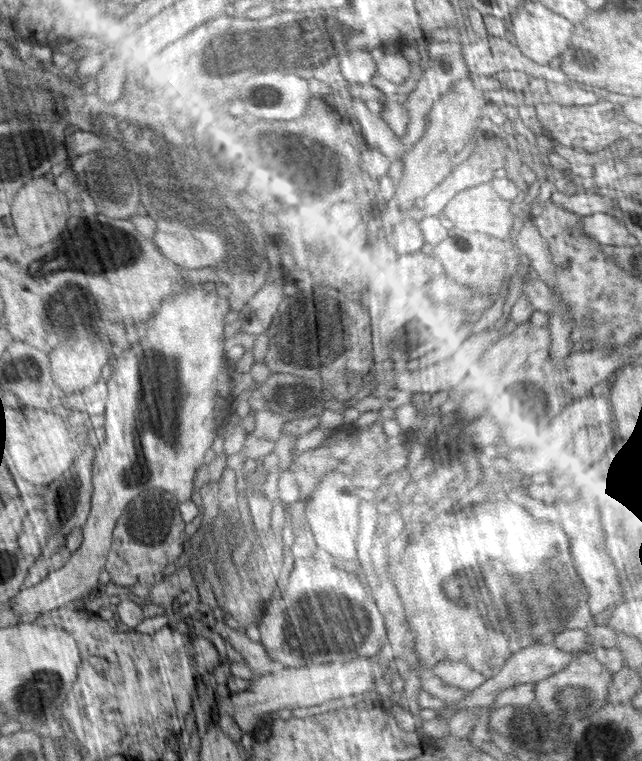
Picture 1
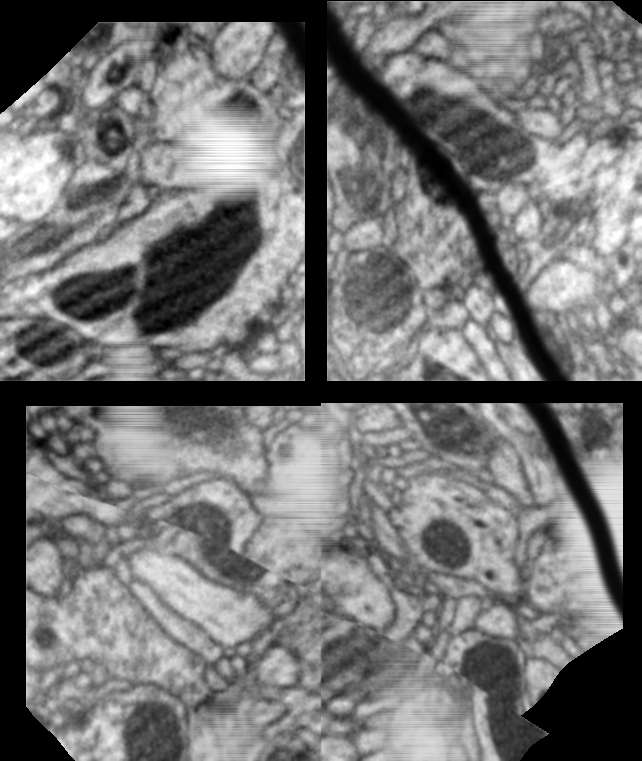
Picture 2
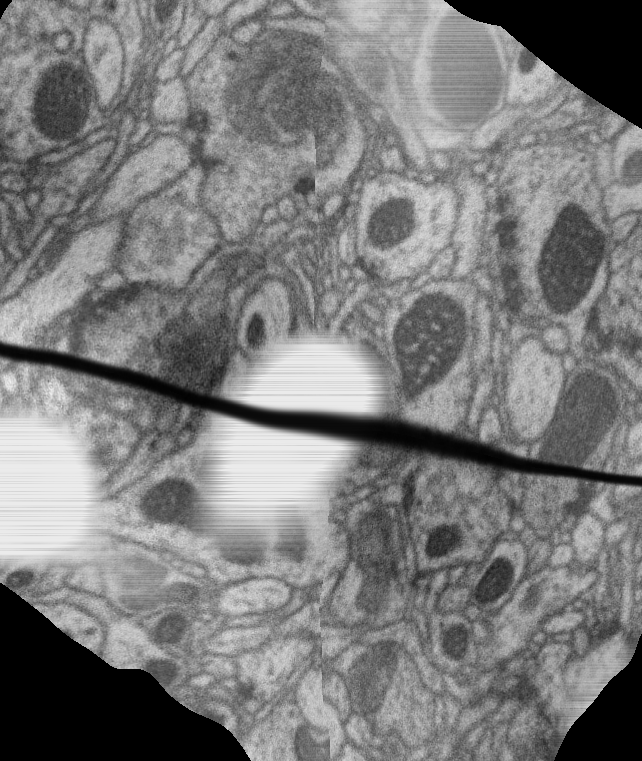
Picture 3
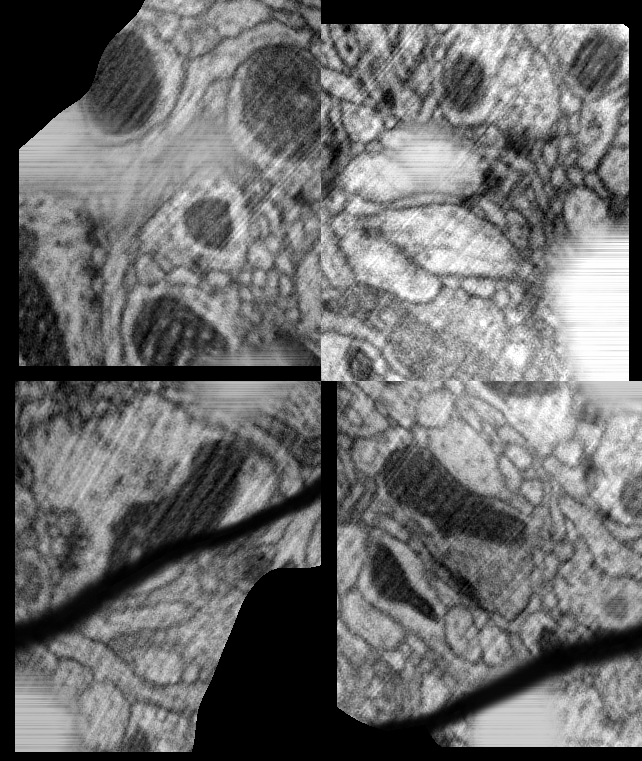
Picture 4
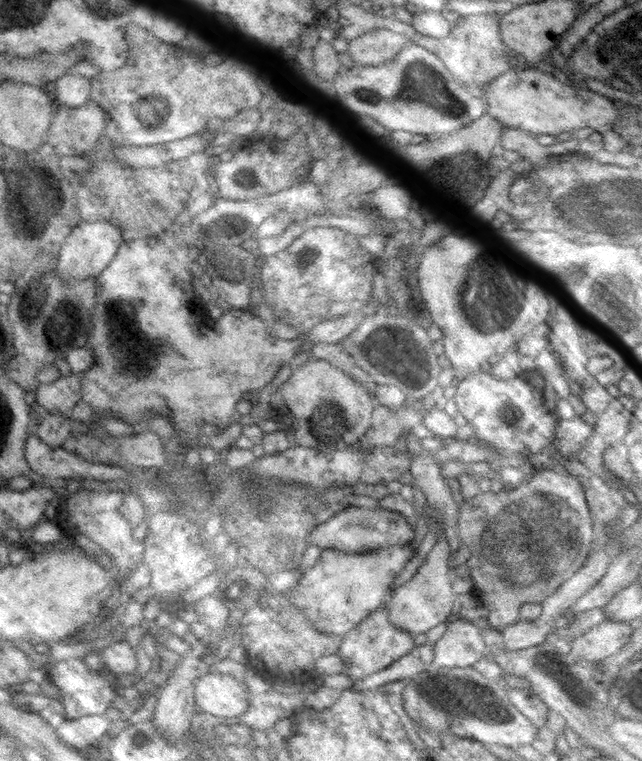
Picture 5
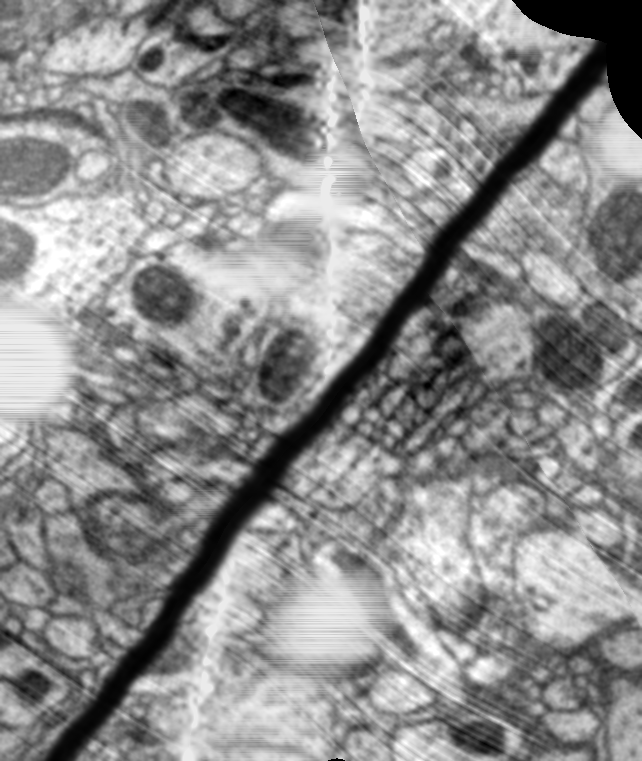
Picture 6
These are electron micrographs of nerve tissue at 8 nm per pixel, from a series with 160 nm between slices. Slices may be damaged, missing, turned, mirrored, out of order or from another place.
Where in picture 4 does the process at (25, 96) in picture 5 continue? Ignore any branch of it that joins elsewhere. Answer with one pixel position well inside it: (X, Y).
(103, 716)

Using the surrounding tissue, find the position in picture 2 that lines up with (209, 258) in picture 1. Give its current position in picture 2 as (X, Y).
(344, 167)

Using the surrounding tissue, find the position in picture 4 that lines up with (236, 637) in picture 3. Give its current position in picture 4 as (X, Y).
(185, 602)

